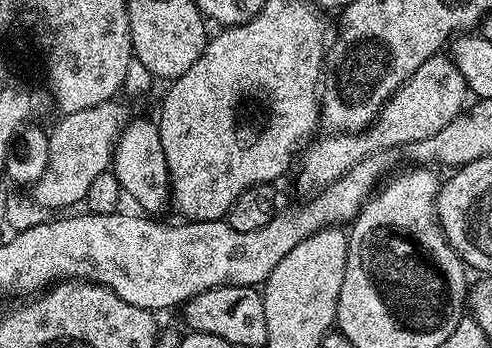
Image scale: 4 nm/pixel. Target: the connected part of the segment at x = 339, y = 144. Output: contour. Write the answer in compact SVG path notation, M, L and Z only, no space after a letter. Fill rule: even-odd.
M436 55L425 59L413 75L384 103L378 117L360 133L336 133L325 135L311 150L306 150L307 155L298 162L299 189L303 195L314 195L326 185L333 184L341 175L345 175L357 163L374 153L387 153L400 145L416 145L421 139L430 139L437 135L441 127L453 123L457 115L463 112L469 101L469 90L461 71L457 71L455 62L447 55Z

